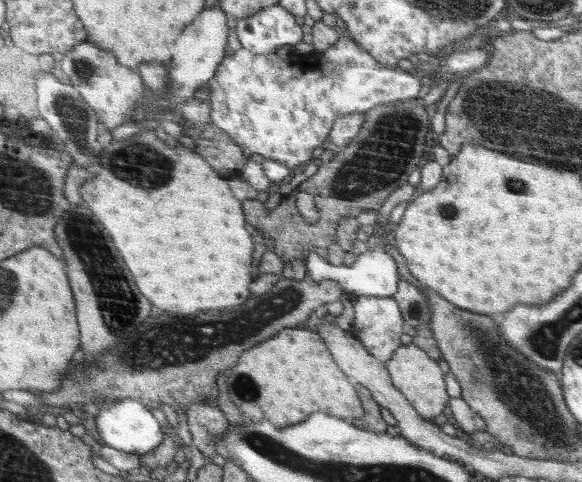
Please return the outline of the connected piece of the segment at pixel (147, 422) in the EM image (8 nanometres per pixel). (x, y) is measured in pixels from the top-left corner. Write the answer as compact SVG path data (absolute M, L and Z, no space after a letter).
M118 399L112 405L108 404L99 412L95 412L95 428L107 446L134 455L144 455L155 450L165 440L165 434L157 418L153 417L150 408L137 399Z

